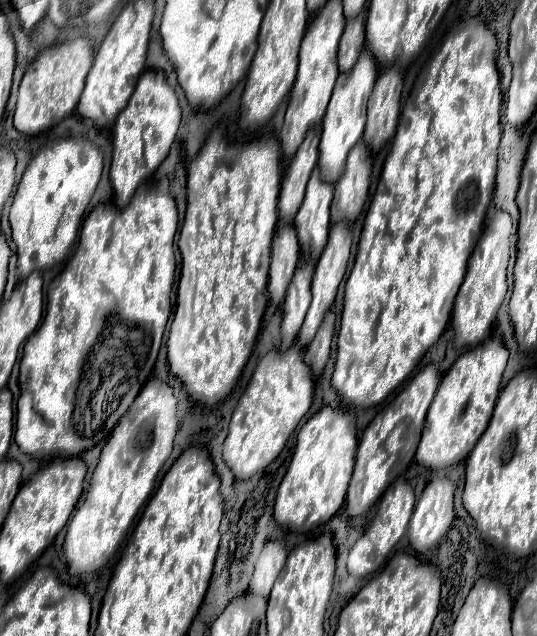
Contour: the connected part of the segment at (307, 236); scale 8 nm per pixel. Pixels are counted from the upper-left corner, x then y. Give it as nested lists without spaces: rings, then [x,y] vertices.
[[[319,168],[311,174],[307,184],[303,208],[299,208],[299,216],[295,216],[295,230],[299,232],[299,246],[303,248],[301,256],[311,256],[315,262],[319,260],[325,244],[329,224],[329,204],[333,196],[333,184],[323,182],[319,178]]]

